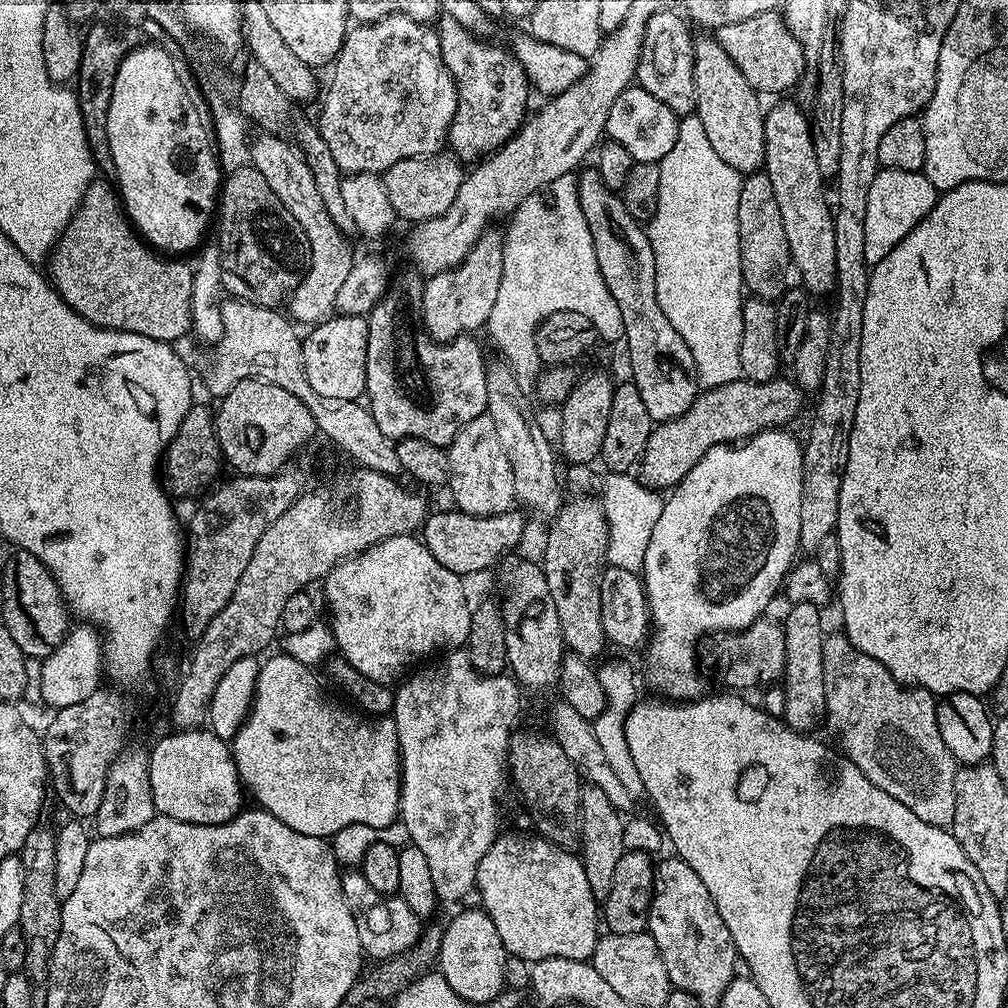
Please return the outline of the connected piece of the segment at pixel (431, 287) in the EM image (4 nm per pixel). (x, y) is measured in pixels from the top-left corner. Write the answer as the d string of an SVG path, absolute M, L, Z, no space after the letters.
M496 231L484 232L458 266L424 280L419 319L431 340L457 340L465 334L476 334L479 328L481 331L487 325L490 310L494 310L494 302L498 299L498 286L502 283L505 233Z

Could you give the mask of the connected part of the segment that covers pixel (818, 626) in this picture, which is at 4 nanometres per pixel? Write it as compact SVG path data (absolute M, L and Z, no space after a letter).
M810 602L792 604L782 619L784 637L786 638L786 666L782 677L784 684L784 712L782 719L788 727L805 734L815 733L819 724L825 723L826 682L822 666L822 650L824 649L824 620L820 617L822 608Z

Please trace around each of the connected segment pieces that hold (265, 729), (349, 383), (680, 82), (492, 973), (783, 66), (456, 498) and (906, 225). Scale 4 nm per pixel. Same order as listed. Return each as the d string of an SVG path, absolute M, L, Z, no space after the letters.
M279 655L270 657L268 661L265 659L261 663L260 673L256 679L256 694L252 701L252 710L243 723L235 729L236 737L230 740L232 760L236 763L241 785L247 789L250 796L250 791L252 791L253 798L260 803L257 805L263 811L274 814L274 818L278 818L278 822L286 822L286 826L290 826L290 830L298 830L298 834L332 838L348 825L362 824L381 830L397 821L400 802L400 743L395 722L390 716L374 717L358 710L354 712L334 702L328 704L323 690L320 689L320 680L312 673L315 671L311 667L298 662L293 656Z
M333 314L321 320L302 340L304 373L322 398L360 400L366 392L366 338L368 321L362 316Z
M669 10L654 14L650 22L646 24L646 34L644 35L644 49L640 55L640 61L636 67L635 83L641 88L645 88L662 106L670 106L670 110L678 118L691 116L696 111L696 87L694 86L694 35L689 21L685 19L679 11Z
M479 907L460 912L449 924L443 925L438 971L446 978L450 990L474 1006L483 1006L505 991L504 975L508 972L510 957L498 938L498 930L488 913Z
M779 11L758 14L754 18L746 18L746 22L734 22L734 26L722 26L715 29L714 35L722 50L730 54L734 66L742 70L746 82L750 82L750 86L758 94L765 94L764 92L788 94L788 91L804 76L806 67L804 51L798 38L790 34Z
M488 415L466 422L462 430L447 445L450 474L446 485L452 491L452 500L459 511L475 516L497 516L509 511L517 503L514 492L514 473L506 450L498 438L498 429Z
M881 168L870 185L870 199L866 201L866 258L869 265L890 254L920 222L930 214L938 193L923 171L890 170Z

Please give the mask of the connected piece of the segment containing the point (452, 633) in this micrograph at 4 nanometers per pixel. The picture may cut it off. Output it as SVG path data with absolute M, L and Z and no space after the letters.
M412 534L391 536L351 556L322 581L324 596L329 600L328 608L332 611L330 627L339 655L366 679L391 685L392 680L399 681L409 671L408 664L415 660L423 656L435 657L445 650L463 649L468 643L472 617L464 584L461 577L446 570L446 566L442 566L442 562L438 562L438 558L426 550L423 539Z

